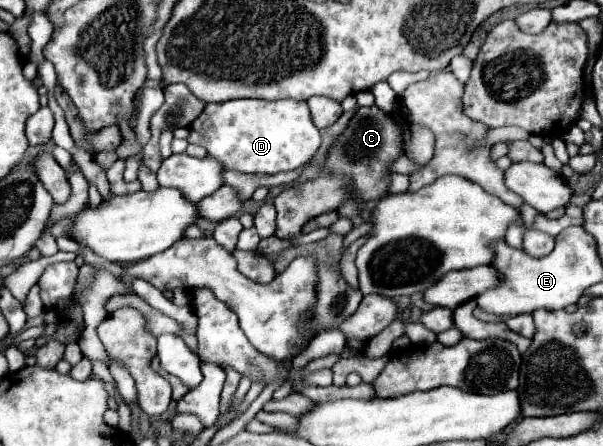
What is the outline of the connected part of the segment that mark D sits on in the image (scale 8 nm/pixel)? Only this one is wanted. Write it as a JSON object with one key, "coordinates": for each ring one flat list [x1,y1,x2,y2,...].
{"coordinates":[[232,99,208,103,200,117,190,125,188,143,202,145,210,155,220,159,226,169,242,173,280,173,294,171,308,163,322,139,304,101]]}

